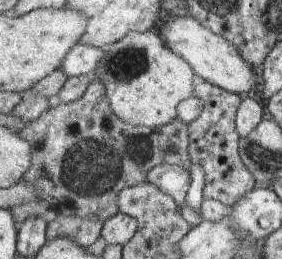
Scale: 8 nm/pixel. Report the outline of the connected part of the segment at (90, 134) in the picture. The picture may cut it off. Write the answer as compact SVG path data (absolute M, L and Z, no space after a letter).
M101 78L93 79L81 99L61 102L21 129L20 134L32 144L32 167L24 181L35 184L41 199L63 214L101 199L107 199L103 201L107 207L126 187L147 181L154 167L192 161L190 123L177 118L161 127L128 124L113 111Z

